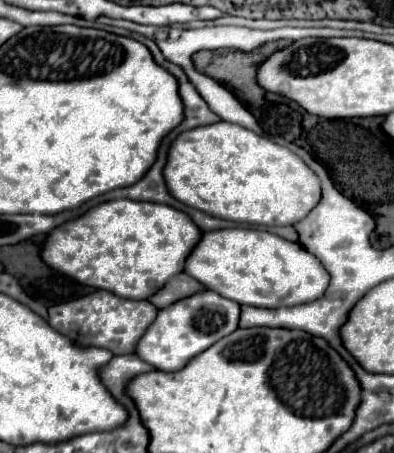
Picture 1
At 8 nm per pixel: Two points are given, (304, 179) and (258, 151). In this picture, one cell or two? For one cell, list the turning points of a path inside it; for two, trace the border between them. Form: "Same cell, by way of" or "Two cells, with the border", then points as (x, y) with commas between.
Same cell, by way of (287, 156)

